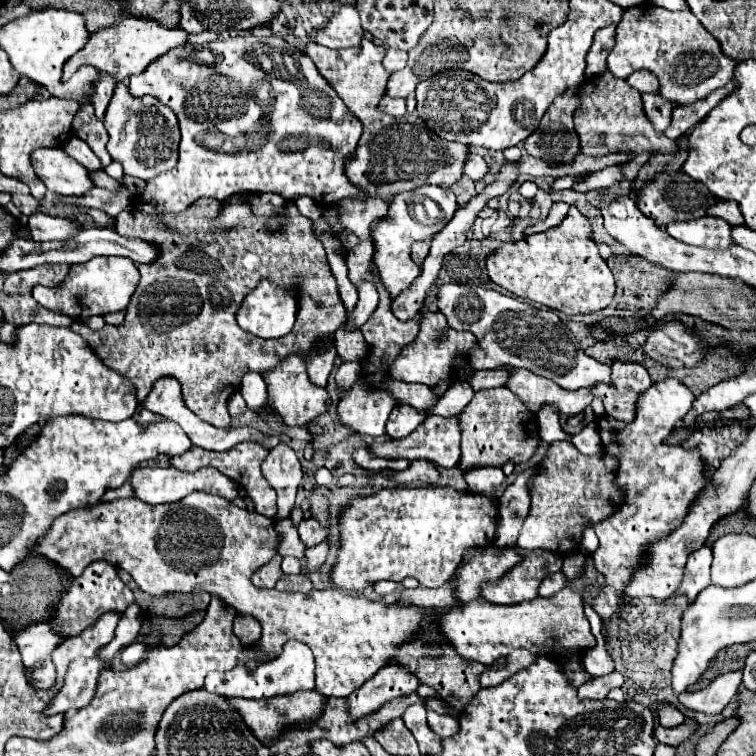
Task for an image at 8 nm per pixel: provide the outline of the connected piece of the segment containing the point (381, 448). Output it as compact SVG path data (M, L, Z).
M427 415L427 419L407 437L403 439L391 439L385 443L373 443L369 447L369 451L375 457L383 457L383 459L427 459L437 463L439 467L455 467L459 461L459 443L461 443L461 427L459 427L459 417L451 415L451 417L441 417L441 415Z

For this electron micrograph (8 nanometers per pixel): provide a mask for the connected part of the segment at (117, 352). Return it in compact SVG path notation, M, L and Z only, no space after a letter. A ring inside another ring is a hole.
M255 193L249 195L249 201L253 203L253 209L257 211L257 219L253 223L239 223L233 227L233 231L213 231L205 219L209 215L217 215L217 207L221 207L221 201L217 199L197 199L187 211L181 215L141 215L141 211L125 209L121 215L117 215L115 229L131 239L143 239L147 243L153 243L157 249L157 259L151 263L135 263L135 267L141 273L141 281L127 305L127 315L123 325L105 325L101 331L89 329L85 323L71 323L71 329L89 343L89 347L95 351L95 355L105 363L105 367L117 371L125 379L129 379L135 387L137 401L143 403L147 393L151 391L151 383L159 377L175 377L179 383L183 383L183 399L187 407L203 421L215 425L215 427L229 427L231 419L227 419L227 397L233 395L239 389L241 377L249 371L265 373L275 369L285 357L303 355L307 363L307 375L309 379L325 387L327 377L333 369L333 357L337 355L335 347L319 349L319 341L327 339L335 333L335 329L345 321L345 307L341 303L341 297L337 297L337 283L327 263L327 253L323 249L323 243L313 237L313 225L307 217L303 217L293 203L287 203L281 195L275 193ZM285 209L285 223L279 233L269 233L265 223L265 215L279 213ZM259 281L271 281L279 287L293 287L297 291L297 321L291 333L287 333L281 339L259 339L249 331L243 331L235 319L237 309L241 307L243 299L259 285Z

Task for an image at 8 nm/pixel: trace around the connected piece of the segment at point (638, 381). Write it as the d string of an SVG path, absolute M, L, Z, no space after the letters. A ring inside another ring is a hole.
M615 359L611 363L611 383L597 383L589 391L603 399L607 415L627 423L633 419L637 395L651 383L653 381L641 363Z

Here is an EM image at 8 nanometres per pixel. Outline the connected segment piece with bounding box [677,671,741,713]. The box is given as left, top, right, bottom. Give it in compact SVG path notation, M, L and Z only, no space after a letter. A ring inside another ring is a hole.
M731 671L714 679L710 685L695 693L681 693L677 699L681 705L701 713L721 713L737 695L741 685L741 671Z

